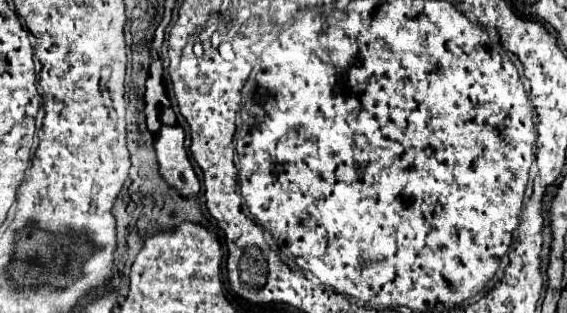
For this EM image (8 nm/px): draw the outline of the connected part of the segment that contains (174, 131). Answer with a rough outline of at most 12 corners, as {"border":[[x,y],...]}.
{"border":[[162,126],[154,148],[164,180],[182,196],[200,182],[180,126]]}

